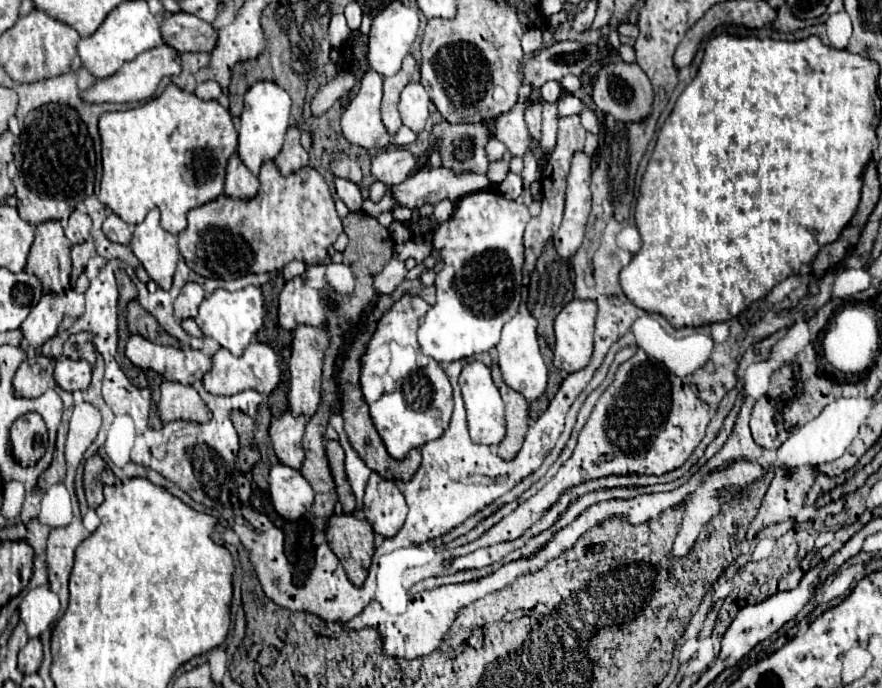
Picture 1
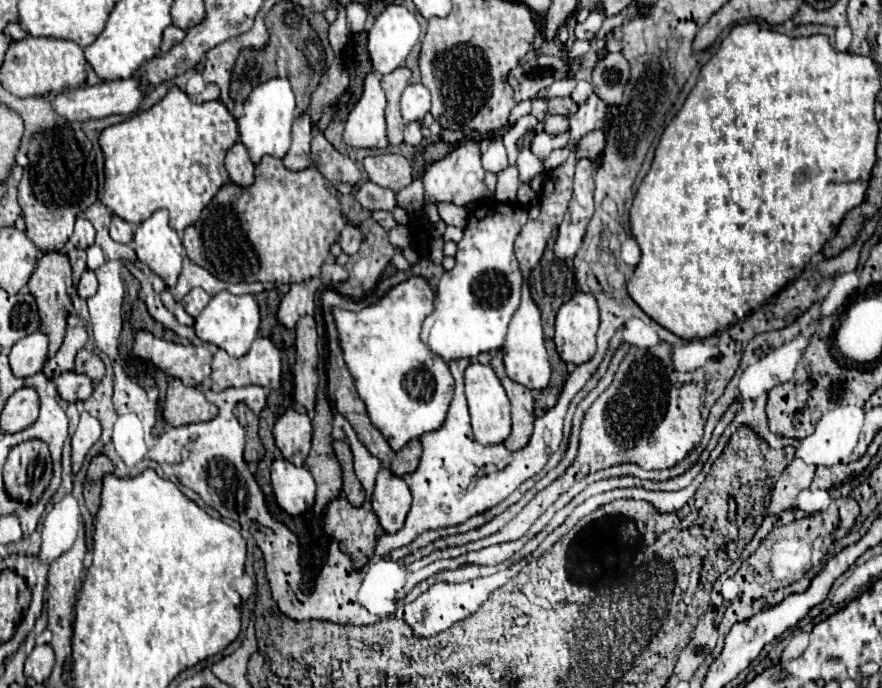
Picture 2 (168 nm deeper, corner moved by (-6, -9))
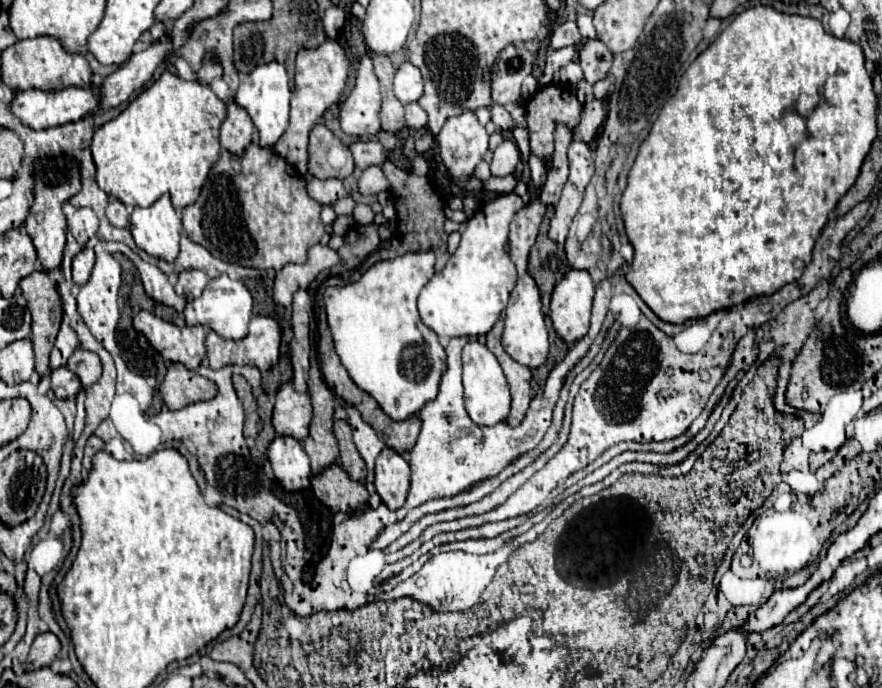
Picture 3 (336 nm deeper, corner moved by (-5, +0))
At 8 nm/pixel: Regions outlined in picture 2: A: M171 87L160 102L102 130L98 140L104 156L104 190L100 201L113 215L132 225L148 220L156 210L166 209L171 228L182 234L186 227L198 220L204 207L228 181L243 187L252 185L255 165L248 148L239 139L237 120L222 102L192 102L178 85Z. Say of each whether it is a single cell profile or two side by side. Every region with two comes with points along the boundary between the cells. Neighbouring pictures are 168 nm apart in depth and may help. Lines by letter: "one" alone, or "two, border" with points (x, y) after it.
A: two, border (238, 138), (225, 152), (224, 156), (224, 167), (229, 180)

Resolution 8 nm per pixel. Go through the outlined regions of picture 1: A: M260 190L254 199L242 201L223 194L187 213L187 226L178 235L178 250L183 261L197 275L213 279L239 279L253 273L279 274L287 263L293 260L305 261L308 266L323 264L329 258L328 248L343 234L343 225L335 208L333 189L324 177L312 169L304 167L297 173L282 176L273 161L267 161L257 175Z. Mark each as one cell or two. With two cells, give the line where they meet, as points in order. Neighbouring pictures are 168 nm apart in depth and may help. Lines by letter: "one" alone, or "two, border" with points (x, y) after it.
A: one

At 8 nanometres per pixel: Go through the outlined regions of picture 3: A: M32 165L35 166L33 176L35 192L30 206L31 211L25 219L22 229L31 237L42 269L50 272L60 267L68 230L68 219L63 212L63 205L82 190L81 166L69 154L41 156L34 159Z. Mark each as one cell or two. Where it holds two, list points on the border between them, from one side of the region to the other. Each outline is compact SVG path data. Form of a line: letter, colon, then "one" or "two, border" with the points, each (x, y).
A: one

